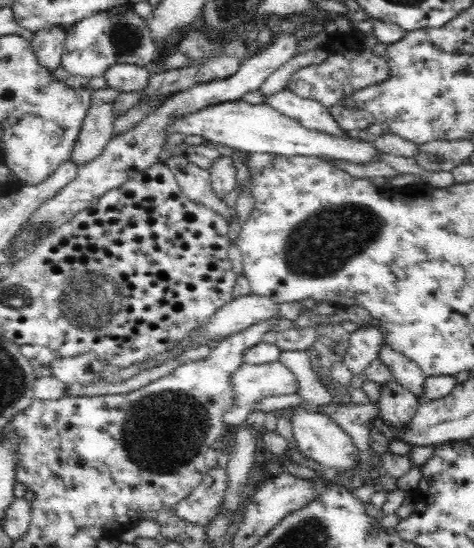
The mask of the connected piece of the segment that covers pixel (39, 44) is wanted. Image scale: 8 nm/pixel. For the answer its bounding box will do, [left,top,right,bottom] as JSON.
[30,24,67,71]

